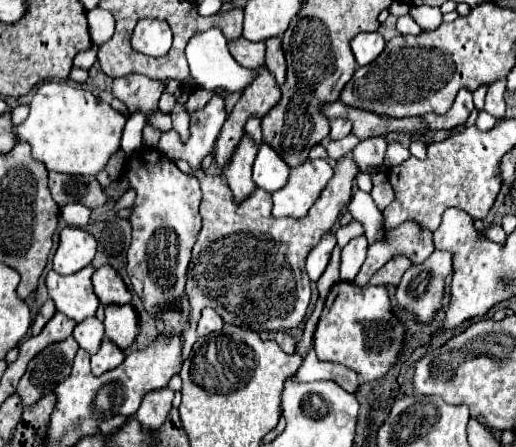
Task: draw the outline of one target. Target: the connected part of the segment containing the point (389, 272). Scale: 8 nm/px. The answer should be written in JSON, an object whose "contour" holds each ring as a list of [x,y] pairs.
{"contour":[[[394,257],[390,259],[382,269],[378,269],[372,277],[370,277],[370,285],[398,285],[402,275],[406,273],[406,269],[412,263],[406,261],[406,257]]]}

